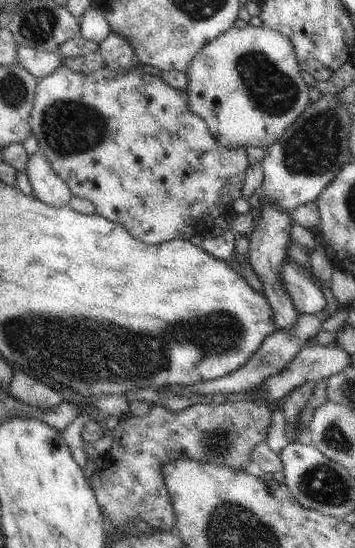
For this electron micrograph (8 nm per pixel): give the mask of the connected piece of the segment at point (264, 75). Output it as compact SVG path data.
M231 28L193 57L185 73L189 109L201 116L213 139L226 148L268 148L311 103L291 40L271 28Z

